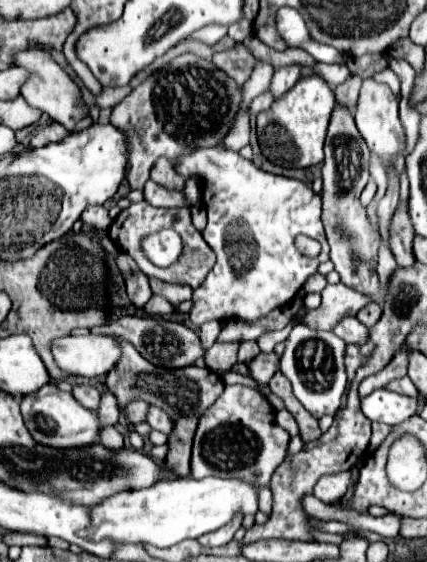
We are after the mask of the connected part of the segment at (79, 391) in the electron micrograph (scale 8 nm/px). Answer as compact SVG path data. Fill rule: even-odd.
M77 384L73 388L73 396L87 410L97 410L99 400L101 400L101 394L97 392L97 388L95 386L89 386L89 384Z

